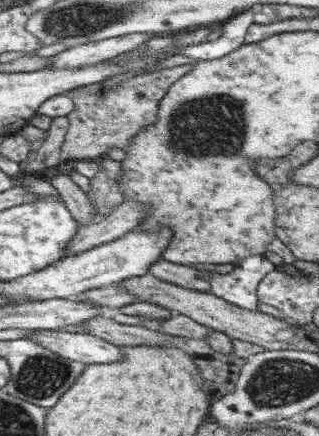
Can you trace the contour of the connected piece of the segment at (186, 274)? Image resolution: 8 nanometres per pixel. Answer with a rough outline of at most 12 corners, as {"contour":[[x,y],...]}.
{"contour":[[160,258],[148,274],[182,288],[208,293],[204,271]]}

